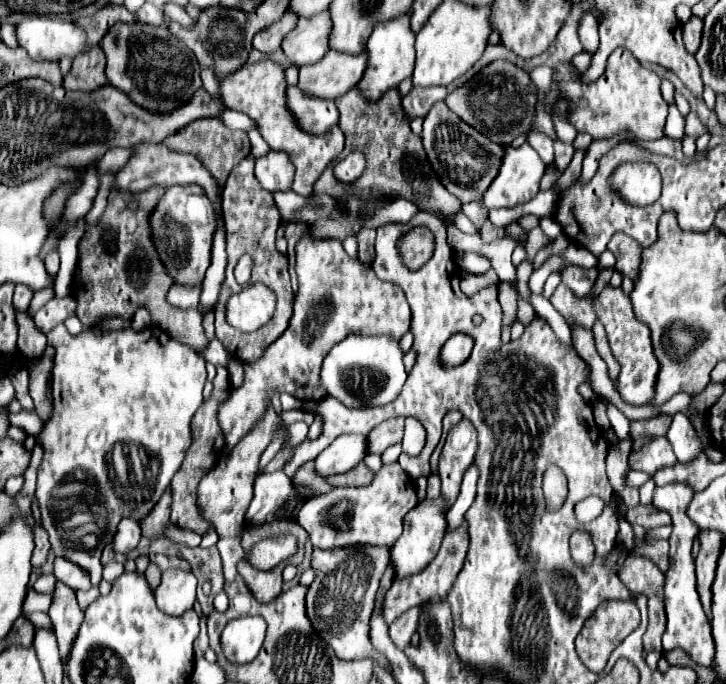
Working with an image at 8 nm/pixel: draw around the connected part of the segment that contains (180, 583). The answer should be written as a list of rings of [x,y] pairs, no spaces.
[[[168,569],[156,589],[156,605],[166,615],[182,615],[196,603],[196,575],[192,571]]]

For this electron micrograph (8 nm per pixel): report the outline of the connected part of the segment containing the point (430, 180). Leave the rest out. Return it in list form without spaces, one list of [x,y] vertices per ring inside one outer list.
[[[352,87],[346,95],[336,99],[336,107],[340,111],[338,125],[346,135],[342,157],[352,151],[362,151],[366,155],[364,175],[348,189],[354,195],[388,195],[388,199],[402,197],[416,203],[420,211],[442,213],[446,221],[450,221],[456,213],[460,213],[462,203],[446,191],[446,187],[440,183],[440,177],[434,173],[422,147],[422,139],[410,129],[410,121],[400,107],[400,99],[398,87],[388,89],[376,103],[364,99],[358,87]]]

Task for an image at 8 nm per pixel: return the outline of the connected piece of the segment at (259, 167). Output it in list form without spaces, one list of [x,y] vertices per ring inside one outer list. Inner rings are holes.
[[[270,151],[264,157],[256,159],[256,179],[266,191],[286,191],[292,189],[294,167],[284,151]]]

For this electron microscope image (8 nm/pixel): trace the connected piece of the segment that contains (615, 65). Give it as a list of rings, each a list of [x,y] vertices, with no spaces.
[[[616,49],[608,57],[606,71],[590,83],[582,81],[580,71],[572,63],[560,63],[554,67],[552,73],[552,87],[544,97],[544,107],[550,117],[556,115],[556,103],[560,99],[568,101],[568,123],[574,125],[578,133],[592,135],[594,141],[622,137],[626,141],[656,141],[664,137],[664,115],[666,115],[666,101],[660,93],[660,77],[644,69],[630,51]]]

